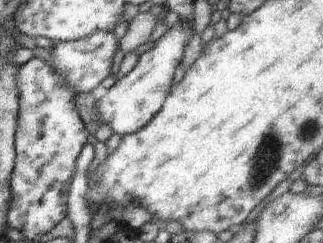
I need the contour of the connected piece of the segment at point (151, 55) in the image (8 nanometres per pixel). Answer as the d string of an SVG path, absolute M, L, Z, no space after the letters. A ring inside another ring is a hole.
M181 19L170 27L151 49L139 56L134 68L125 77L106 90L101 99L97 99L101 122L109 123L114 133L121 136L142 130L163 107L163 102L172 88L175 69L182 62L185 46L191 38L192 27L181 22Z

